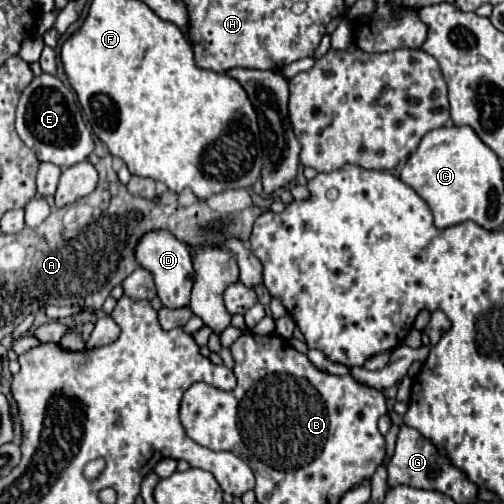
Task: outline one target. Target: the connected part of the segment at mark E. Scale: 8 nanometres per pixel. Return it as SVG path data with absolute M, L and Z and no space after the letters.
M47 73L33 77L33 81L21 93L21 99L17 105L15 131L21 137L21 141L35 151L39 161L55 163L61 169L85 161L95 147L91 131L87 129L81 117L81 109L77 105L73 89L63 85L59 77L47 75Z

